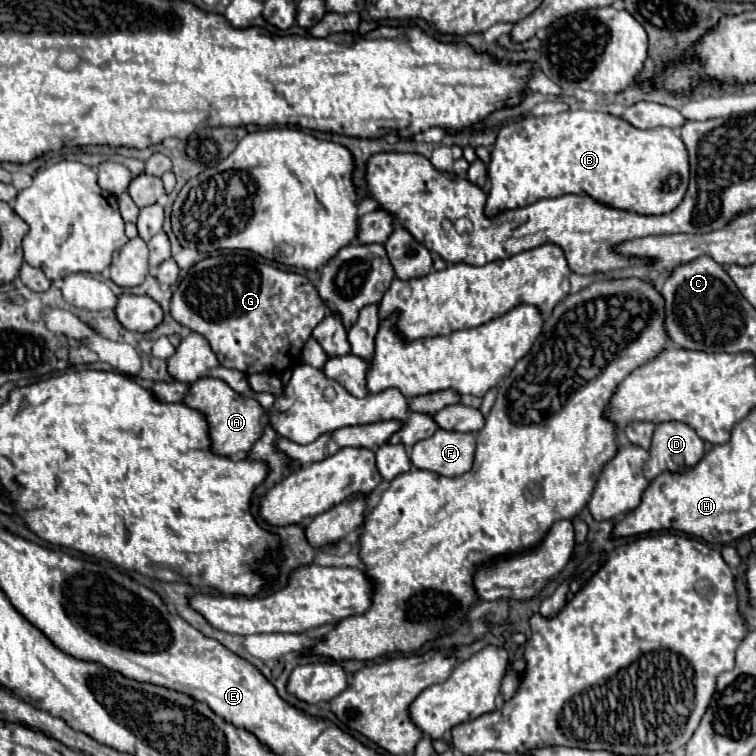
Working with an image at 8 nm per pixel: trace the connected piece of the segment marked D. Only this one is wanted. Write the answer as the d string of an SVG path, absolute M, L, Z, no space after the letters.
M662 422L654 430L650 458L644 464L644 476L654 480L664 470L694 466L704 454L704 442L684 422Z

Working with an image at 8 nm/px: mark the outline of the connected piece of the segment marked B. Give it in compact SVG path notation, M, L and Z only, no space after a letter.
M568 110L554 116L526 118L520 122L506 124L496 138L492 160L488 164L488 178L492 182L486 214L492 216L496 210L510 210L528 206L540 198L556 198L566 194L588 194L602 205L614 209L640 214L666 214L683 202L688 188L688 152L681 137L670 128L640 130L628 124L624 118L616 118L604 112Z

